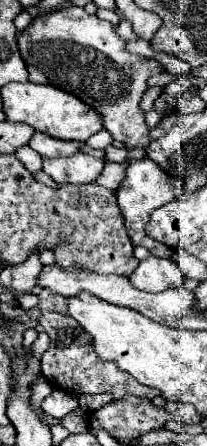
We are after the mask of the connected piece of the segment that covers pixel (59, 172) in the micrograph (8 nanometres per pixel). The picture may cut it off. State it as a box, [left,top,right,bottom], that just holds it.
[43,152,103,184]

